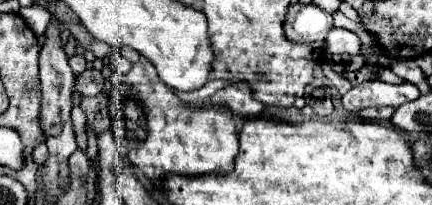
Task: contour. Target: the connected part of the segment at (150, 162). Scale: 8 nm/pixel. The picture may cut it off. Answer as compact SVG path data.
M143 55L139 57L137 63L133 63L129 73L125 75L125 83L113 87L113 91L109 93L109 115L113 121L113 135L127 149L129 161L137 165L145 173L145 177L153 183L169 173L201 175L211 171L229 171L239 151L233 111L225 105L213 105L211 101L195 105L181 101L173 93L173 89L159 79L153 63Z

